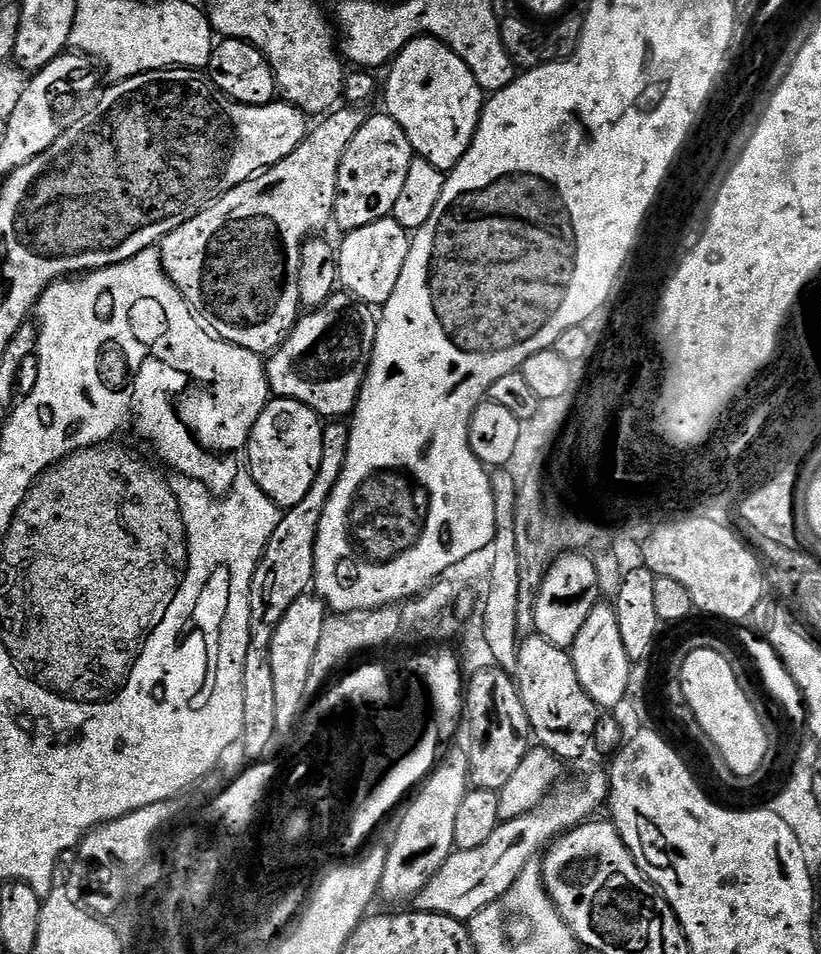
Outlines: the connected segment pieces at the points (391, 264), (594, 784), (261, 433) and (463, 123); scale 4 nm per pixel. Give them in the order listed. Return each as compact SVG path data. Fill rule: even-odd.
M389 218L370 222L370 226L347 233L343 239L338 244L339 287L363 304L384 305L390 294L394 294L394 286L398 286L398 277L402 275L402 266L406 266L406 254L410 254L412 241L409 229Z
M588 772L577 780L561 783L559 787L548 793L543 804L521 816L505 819L490 834L487 842L477 846L475 850L453 851L446 862L426 882L426 886L414 898L417 912L433 912L446 914L455 920L471 921L484 908L503 901L510 886L522 874L522 870L533 859L536 847L547 845L553 838L568 832L605 807L608 802L608 773Z
M283 398L269 399L268 405L262 410L258 422L254 422L252 433L248 439L247 454L248 468L252 471L254 482L269 498L275 502L281 510L287 510L298 506L306 493L310 491L310 485L318 474L318 465L322 462L322 434L324 424L321 417L316 415L313 408L307 408L297 400L285 400Z
M422 34L398 53L387 72L388 81L382 84L387 115L392 116L398 126L402 126L413 153L419 159L430 162L430 166L438 166L445 174L451 172L466 150L470 150L480 113L484 111L486 103L486 93L474 78L470 66L466 66L466 62L462 62L462 58L458 58L458 54L454 54L454 50L447 48L441 40Z

